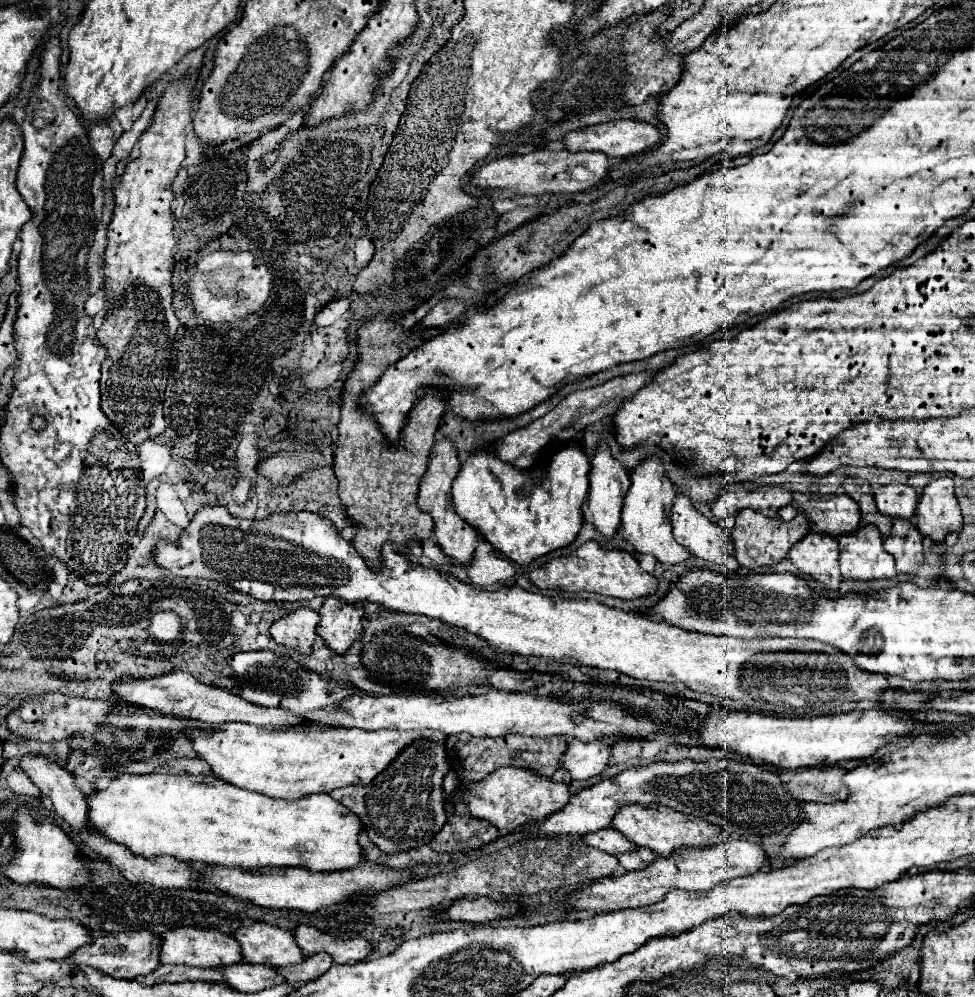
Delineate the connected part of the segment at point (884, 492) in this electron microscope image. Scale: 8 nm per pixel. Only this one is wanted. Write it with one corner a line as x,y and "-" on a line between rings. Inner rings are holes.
887,484
875,486
875,502
879,512
887,516
913,518
917,506
917,490
905,484

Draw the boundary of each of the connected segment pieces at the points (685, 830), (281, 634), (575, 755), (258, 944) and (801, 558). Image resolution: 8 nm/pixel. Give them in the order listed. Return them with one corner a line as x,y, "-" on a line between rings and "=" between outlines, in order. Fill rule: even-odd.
625,804
613,818
611,826
619,830
623,836
627,836
637,846
649,846
659,856
669,856
673,850
681,846
715,846
723,842
717,828
705,820
699,820
697,816
687,816
677,810
671,810
663,804
=
297,608
271,624
271,636
279,644
285,644
303,654
311,654
317,622
319,612
311,608
=
569,740
569,748
563,758
563,768
567,768
575,780
587,780
601,774
607,768
609,758
611,744
607,740
=
253,922
251,926
235,930
235,940
241,944
243,962
267,964
273,968
297,964
303,960
293,932
275,928
271,924
=
809,532
789,550
789,560
793,560
793,564
805,576
819,580
825,588
839,588
839,548
833,536
823,532

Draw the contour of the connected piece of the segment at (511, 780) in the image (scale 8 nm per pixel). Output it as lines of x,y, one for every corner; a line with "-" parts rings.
503,766
491,772
487,778
469,784
467,790
461,792
461,800
467,804
471,816
483,818
499,830
521,830
529,820
539,820
549,816
555,810
561,810
571,798
567,784
551,782
545,776
539,776
531,768
515,768

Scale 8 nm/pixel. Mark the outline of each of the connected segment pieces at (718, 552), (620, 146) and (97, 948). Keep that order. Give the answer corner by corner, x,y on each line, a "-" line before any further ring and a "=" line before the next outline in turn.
677,494
671,518
675,540
683,544
693,556
717,564
723,562
723,546
729,542
729,536
721,530
719,524
697,512
695,502
687,494
=
611,120
605,124
595,124
587,126
583,130
575,130
565,136
565,146
571,152
577,150
587,150
587,152
603,152
611,160
627,160
635,154
643,154
651,148
657,148
661,144
661,132
657,126
643,122
643,120
=
115,932
115,934
105,934
105,936
93,936
93,940
89,944
81,946
67,960
73,964
73,968
91,966
113,978
133,980
137,976
145,976
145,974
153,972
159,966
157,948
159,948
159,936
155,936
151,932

